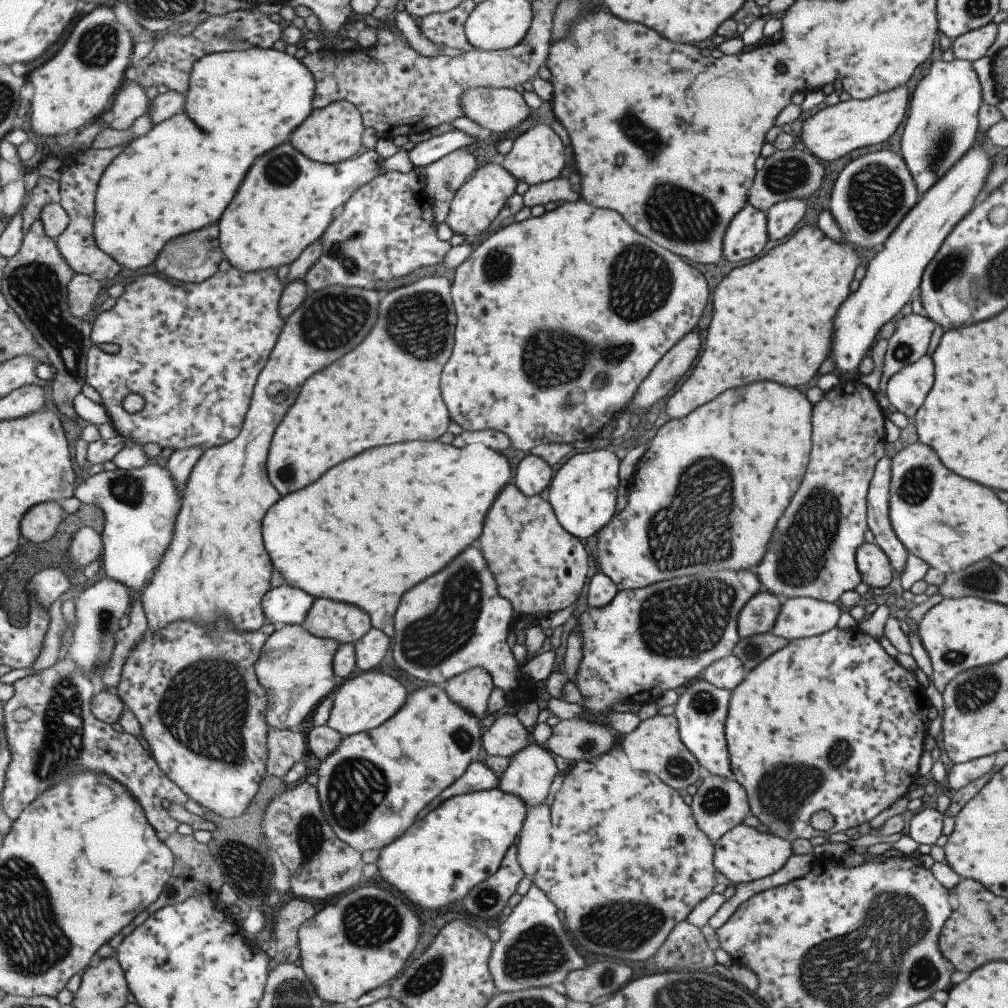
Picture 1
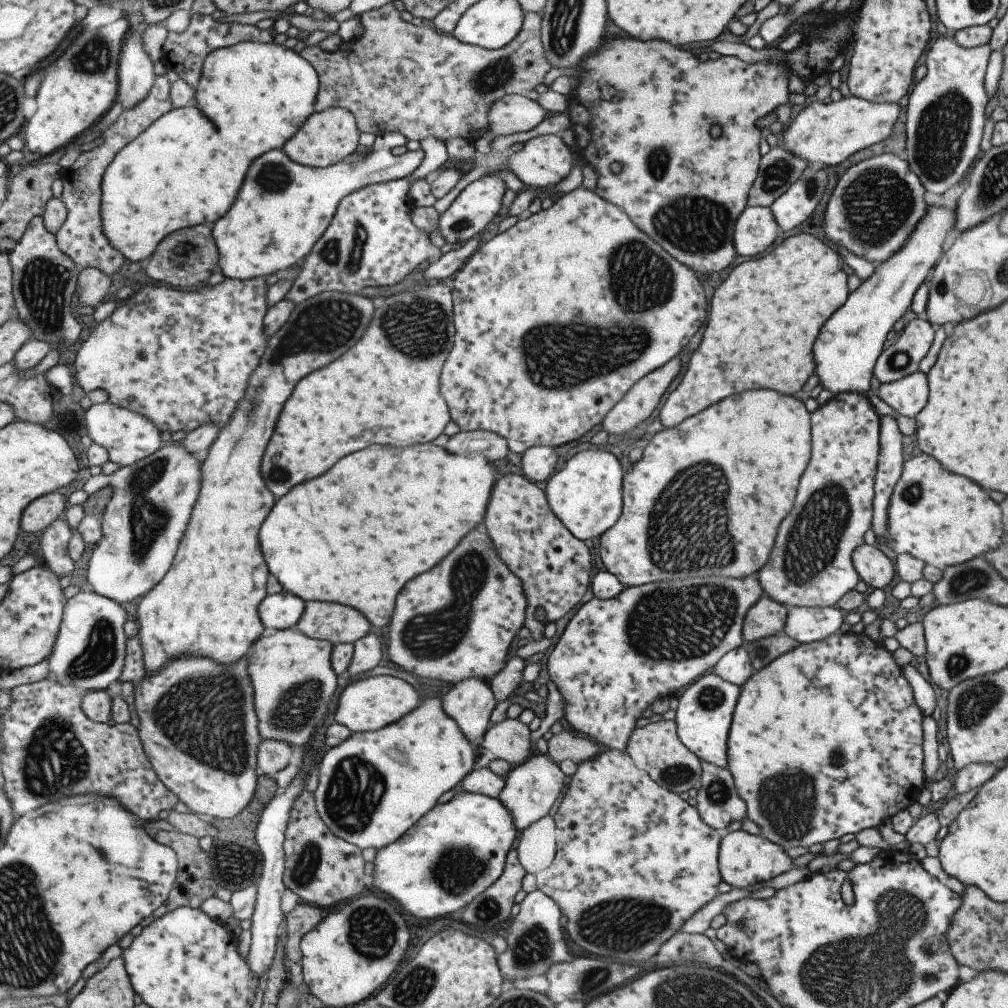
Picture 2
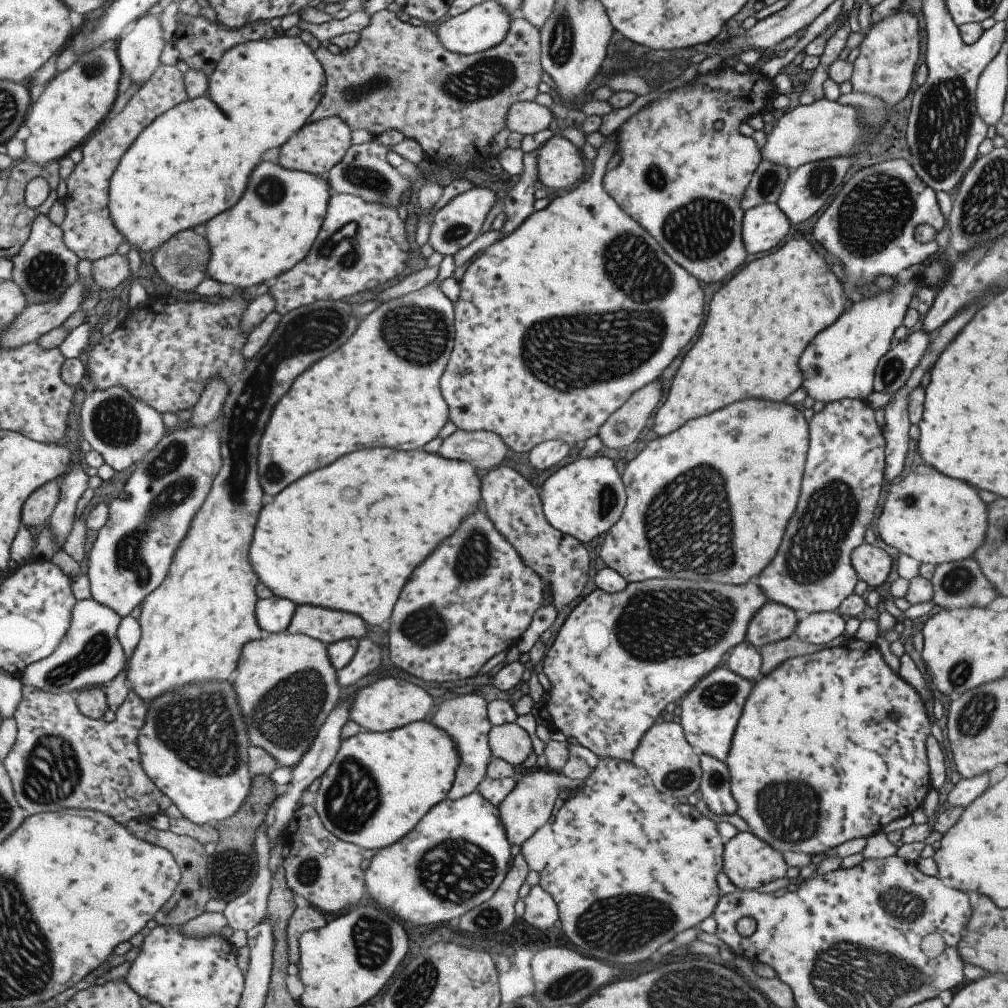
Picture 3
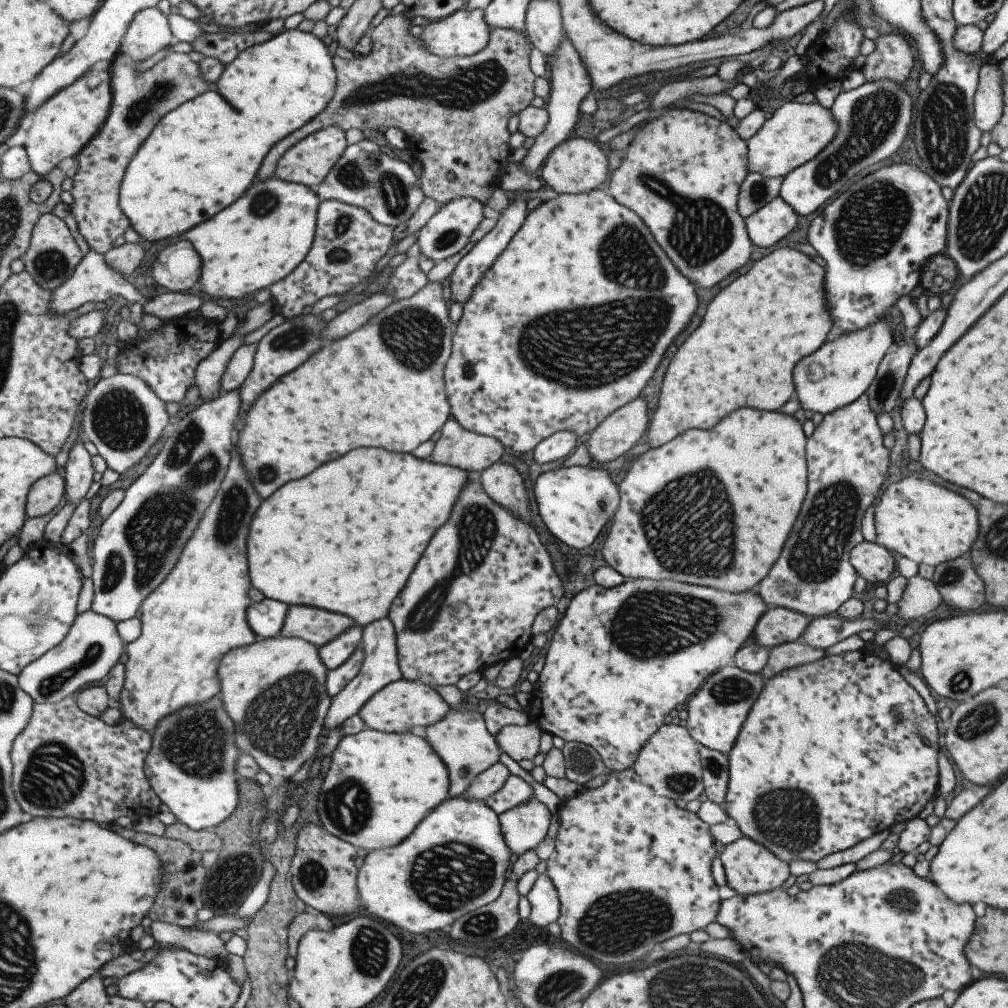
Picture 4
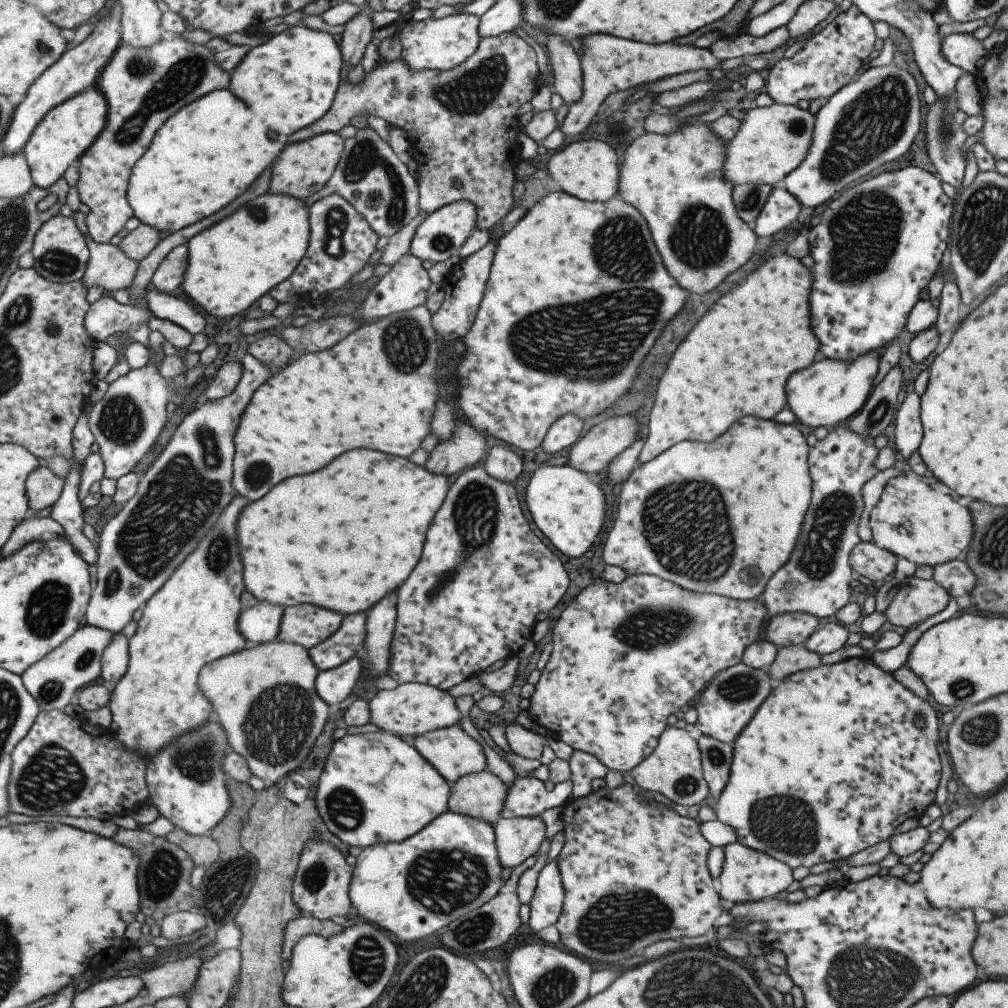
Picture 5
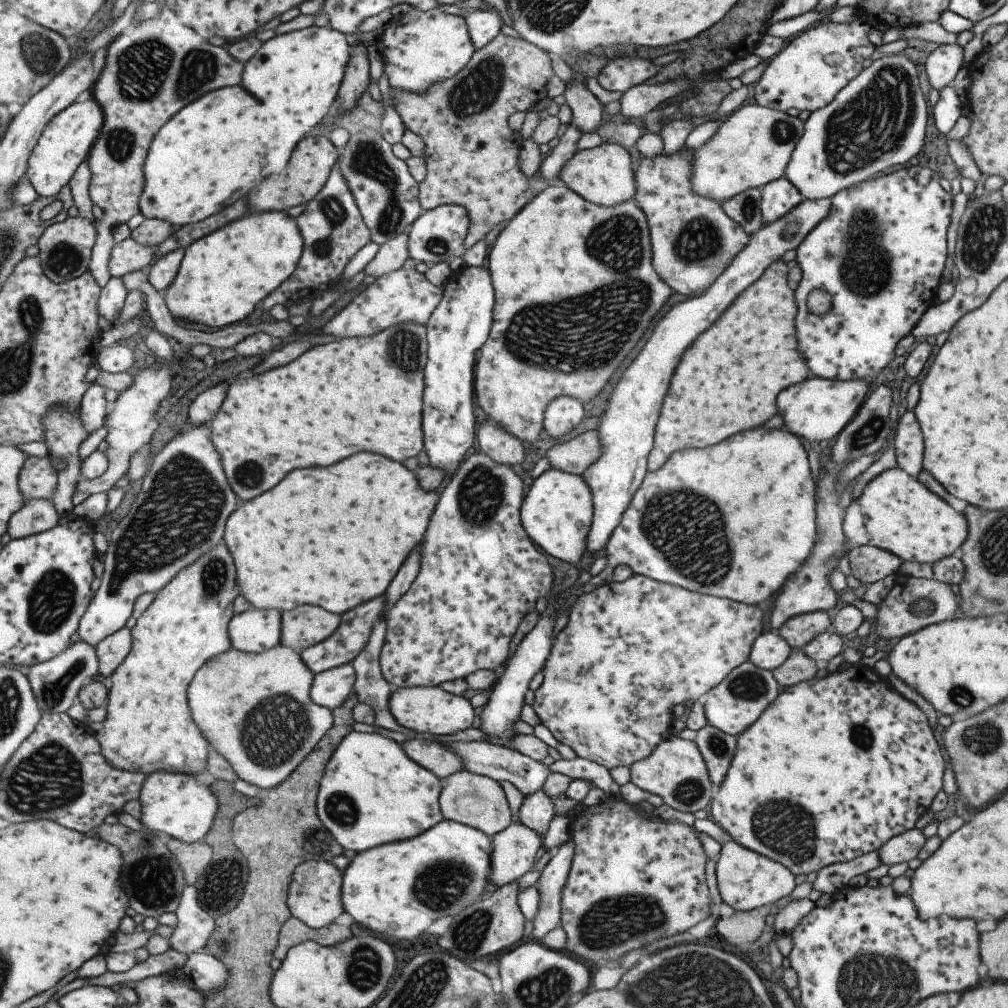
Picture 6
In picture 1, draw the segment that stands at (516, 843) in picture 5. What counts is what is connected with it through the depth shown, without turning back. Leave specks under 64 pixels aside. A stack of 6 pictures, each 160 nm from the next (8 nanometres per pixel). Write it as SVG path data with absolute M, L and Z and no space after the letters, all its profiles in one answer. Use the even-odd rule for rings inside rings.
M530 740L508 759L507 768L498 776L498 789L518 796L527 809L544 801L553 776L559 773L552 755Z

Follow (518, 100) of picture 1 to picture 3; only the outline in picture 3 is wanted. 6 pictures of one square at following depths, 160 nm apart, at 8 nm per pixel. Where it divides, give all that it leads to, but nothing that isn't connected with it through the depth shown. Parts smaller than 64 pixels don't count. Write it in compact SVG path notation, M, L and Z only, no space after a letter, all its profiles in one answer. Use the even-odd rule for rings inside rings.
M515 102L505 116L505 127L510 132L522 135L532 135L547 129L552 118L552 113L545 106L535 102Z

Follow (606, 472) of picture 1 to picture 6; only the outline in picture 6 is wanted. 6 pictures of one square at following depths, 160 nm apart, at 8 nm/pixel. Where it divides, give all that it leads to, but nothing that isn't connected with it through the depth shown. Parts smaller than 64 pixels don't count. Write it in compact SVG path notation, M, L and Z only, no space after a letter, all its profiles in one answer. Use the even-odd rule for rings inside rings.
M550 468L532 480L520 504L520 523L539 548L575 566L586 550L586 536L592 521L592 498L581 475Z

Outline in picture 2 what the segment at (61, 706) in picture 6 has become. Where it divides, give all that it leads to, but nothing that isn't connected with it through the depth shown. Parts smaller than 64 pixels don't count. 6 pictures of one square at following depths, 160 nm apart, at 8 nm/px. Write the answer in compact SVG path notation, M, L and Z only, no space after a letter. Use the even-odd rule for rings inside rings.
M82 590L73 595L66 604L62 628L56 640L54 653L49 658L49 676L64 685L75 685L84 694L91 691L105 691L113 682L119 680L125 664L127 635L124 629L127 610L120 602L99 594L95 590Z

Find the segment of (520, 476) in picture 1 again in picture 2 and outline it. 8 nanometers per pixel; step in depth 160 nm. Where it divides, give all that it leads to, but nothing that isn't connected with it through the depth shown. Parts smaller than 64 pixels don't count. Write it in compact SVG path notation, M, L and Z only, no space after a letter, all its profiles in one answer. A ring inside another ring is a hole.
M539 445L522 452L520 459L521 474L529 482L546 481L555 470L557 456L552 447Z

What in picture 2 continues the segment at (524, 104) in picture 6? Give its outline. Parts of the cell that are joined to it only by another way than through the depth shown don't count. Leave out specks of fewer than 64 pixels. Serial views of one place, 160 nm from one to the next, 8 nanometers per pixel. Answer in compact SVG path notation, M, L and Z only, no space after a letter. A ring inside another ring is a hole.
M389 3L381 8L372 10L371 12L365 13L361 16L362 23L365 27L364 35L357 40L351 40L351 42L345 41L341 48L334 53L327 52L323 50L319 45L310 45L303 49L300 54L303 58L306 58L314 67L318 70L320 76L320 91L318 94L318 100L315 103L315 110L321 112L331 107L345 107L348 108L357 118L358 127L361 132L370 132L375 136L380 134L385 134L385 132L399 132L408 141L419 142L422 138L433 137L438 138L440 141L451 137L461 137L469 142L473 143L481 134L488 130L488 124L486 121L486 112L488 106L502 96L508 94L518 94L525 95L529 90L533 90L537 84L541 83L543 76L549 70L550 64L548 60L544 57L544 50L540 39L540 20L541 14L534 12L526 12L522 18L522 25L517 33L517 36L508 42L505 46L500 49L484 49L475 45L470 45L467 43L462 43L456 40L453 36L447 36L443 33L435 32L433 28L429 26L413 25L403 22L399 16L397 16L397 10L393 8L393 4Z

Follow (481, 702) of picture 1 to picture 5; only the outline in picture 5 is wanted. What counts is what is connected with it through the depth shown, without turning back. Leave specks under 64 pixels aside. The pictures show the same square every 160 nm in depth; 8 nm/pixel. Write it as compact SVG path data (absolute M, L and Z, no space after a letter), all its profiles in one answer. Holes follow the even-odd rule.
M458 723L442 729L432 730L429 733L423 733L409 741L419 751L419 754L423 755L423 758L427 759L427 762L430 762L431 766L434 766L435 770L451 784L462 776L478 773L486 768L481 745L469 734L466 734Z

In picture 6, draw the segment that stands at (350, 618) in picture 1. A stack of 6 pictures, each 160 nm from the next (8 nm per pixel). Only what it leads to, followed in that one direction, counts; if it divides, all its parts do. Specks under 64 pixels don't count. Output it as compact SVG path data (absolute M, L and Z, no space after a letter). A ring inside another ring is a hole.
M298 606L282 613L282 644L300 653L326 641L342 625L343 616L321 606Z

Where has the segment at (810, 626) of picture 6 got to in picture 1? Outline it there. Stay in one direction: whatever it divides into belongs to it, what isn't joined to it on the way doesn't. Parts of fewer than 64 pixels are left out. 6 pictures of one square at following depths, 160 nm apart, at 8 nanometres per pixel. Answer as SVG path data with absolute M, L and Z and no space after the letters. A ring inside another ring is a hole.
M765 589L756 592L739 611L736 624L740 638L769 632L779 612L781 601Z

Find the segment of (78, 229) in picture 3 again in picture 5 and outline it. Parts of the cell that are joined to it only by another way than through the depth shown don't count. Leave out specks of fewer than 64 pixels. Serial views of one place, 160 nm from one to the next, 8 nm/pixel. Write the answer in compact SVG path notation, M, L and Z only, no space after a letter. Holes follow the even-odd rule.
M168 33L159 44L149 48L122 43L102 72L97 86L106 96L110 108L109 118L101 136L79 160L80 179L76 186L80 202L90 208L84 217L84 223L88 226L88 233L98 243L111 242L135 216L133 207L129 206L129 200L127 200L129 176L131 176L133 166L151 146L157 130L184 106L213 91L227 89L230 85L232 74L223 70L215 62L215 55L213 50L205 46L187 42L180 35Z

